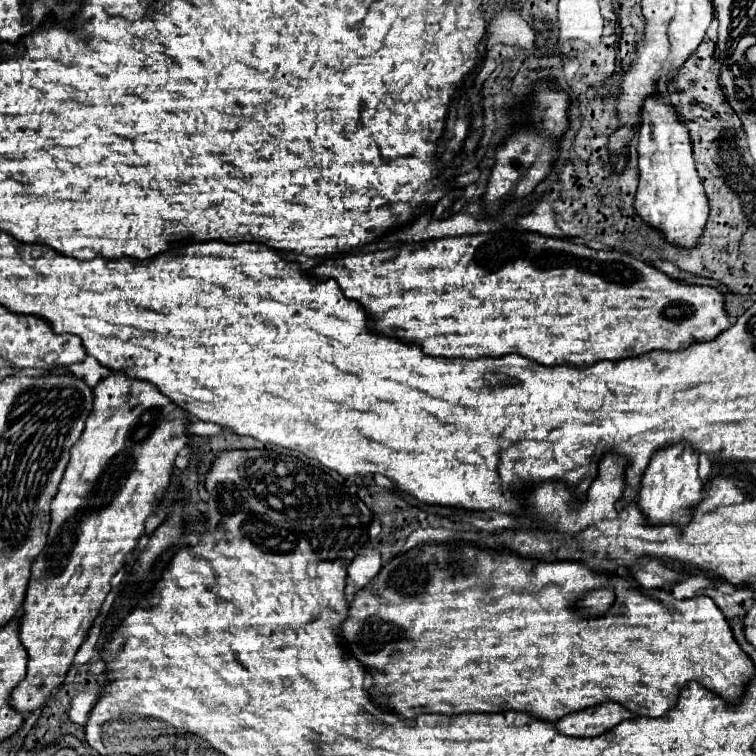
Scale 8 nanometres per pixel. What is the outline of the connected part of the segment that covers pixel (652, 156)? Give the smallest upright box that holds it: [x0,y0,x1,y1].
[635,93,709,247]

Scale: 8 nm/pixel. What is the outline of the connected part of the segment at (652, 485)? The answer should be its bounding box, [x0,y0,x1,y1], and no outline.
[637,443,703,529]

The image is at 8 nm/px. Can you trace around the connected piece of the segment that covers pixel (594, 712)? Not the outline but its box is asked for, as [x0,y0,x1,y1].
[555,701,635,737]

